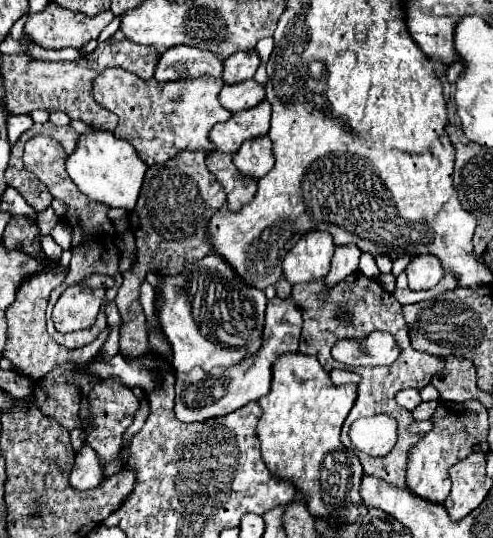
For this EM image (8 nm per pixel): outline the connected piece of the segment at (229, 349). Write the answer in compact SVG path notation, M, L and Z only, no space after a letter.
M211 253L201 261L187 263L183 273L175 277L148 273L146 280L163 291L161 325L173 347L173 367L177 371L189 373L193 367L205 371L213 367L229 369L229 365L237 365L261 349L267 307L265 293L243 283L219 255Z

